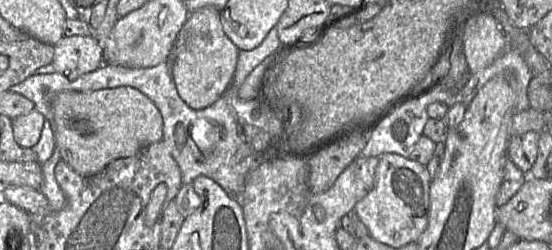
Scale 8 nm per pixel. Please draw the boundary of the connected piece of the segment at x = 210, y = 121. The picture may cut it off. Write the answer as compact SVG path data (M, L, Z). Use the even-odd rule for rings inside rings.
M274 26L262 43L253 50L239 51L236 70L232 82L226 92L212 105L202 109L190 108L179 96L171 75L172 51L169 59L157 66L149 68L128 68L121 65L102 64L95 71L83 74L76 79L70 87L61 89L63 91L92 92L101 89L112 89L116 87L129 86L145 94L159 109L163 118L162 141L169 148L173 158L176 160L182 175L183 184L193 183L201 175L211 178L219 184L224 191L233 198L241 198L246 179L251 171L263 163L261 154L269 140L279 131L279 119L267 106L260 104L255 99L243 100L238 96L238 88L246 77L267 57L272 56L273 51L280 44L277 27Z

